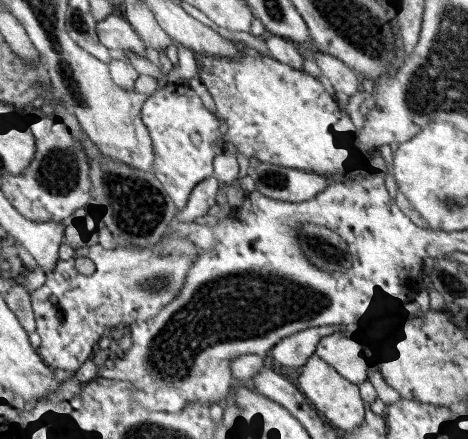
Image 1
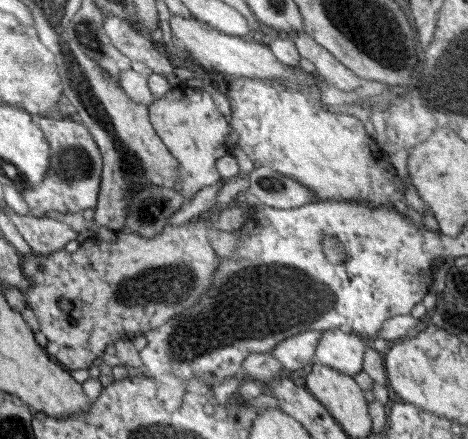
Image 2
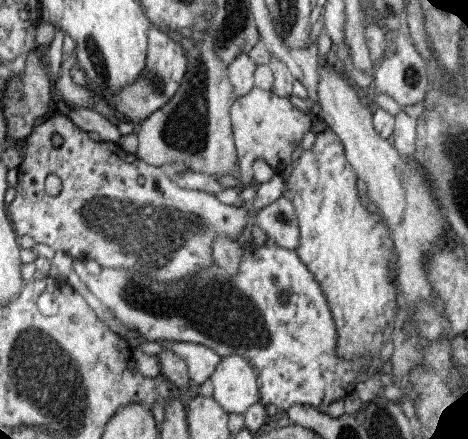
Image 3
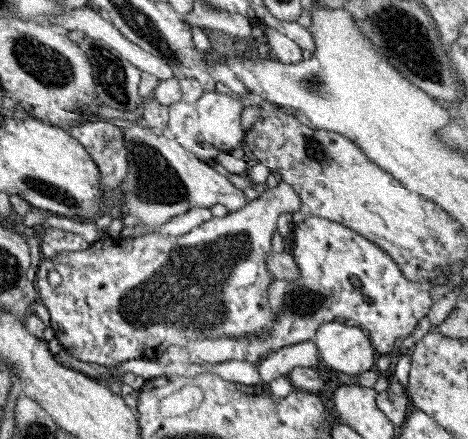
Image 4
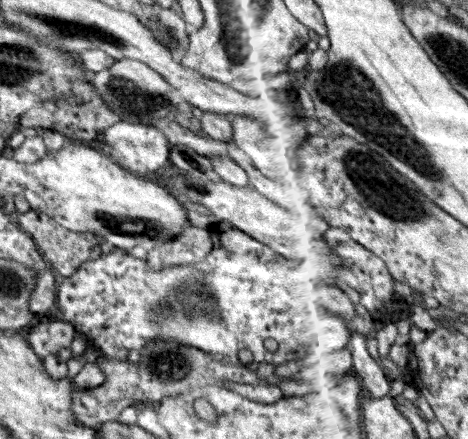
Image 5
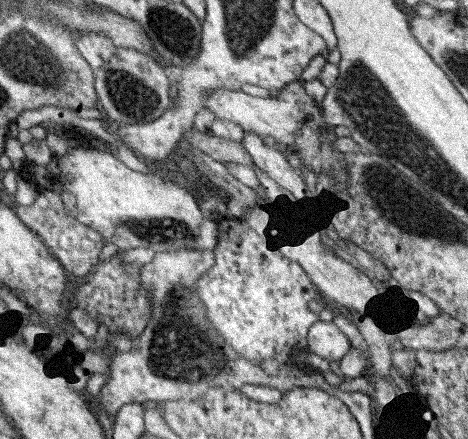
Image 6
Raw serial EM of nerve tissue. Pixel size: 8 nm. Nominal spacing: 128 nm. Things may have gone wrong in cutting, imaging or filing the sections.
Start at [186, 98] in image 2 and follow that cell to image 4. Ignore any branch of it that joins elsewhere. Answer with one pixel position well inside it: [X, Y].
[216, 118]

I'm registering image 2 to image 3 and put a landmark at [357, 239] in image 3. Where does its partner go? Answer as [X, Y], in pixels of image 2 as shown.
[342, 157]

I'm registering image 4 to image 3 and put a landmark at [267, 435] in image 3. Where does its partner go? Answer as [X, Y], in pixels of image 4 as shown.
[403, 370]

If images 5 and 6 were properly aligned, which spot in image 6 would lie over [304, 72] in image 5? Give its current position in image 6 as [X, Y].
[306, 78]

